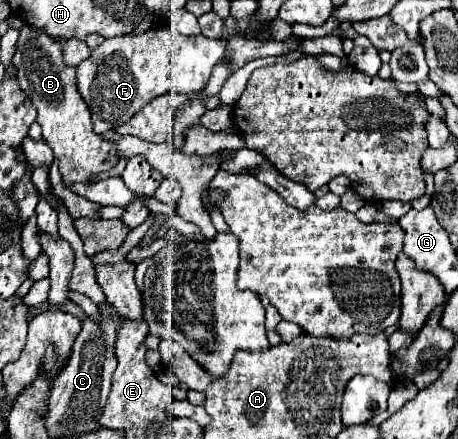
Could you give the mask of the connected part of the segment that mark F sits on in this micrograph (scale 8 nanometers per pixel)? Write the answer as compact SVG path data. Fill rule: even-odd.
M152 28L140 36L124 34L104 40L102 46L92 50L92 56L76 66L78 90L92 112L94 132L104 134L128 122L152 98L176 90L190 94L204 88L212 66L226 50L224 40L196 38L176 34L172 28Z

